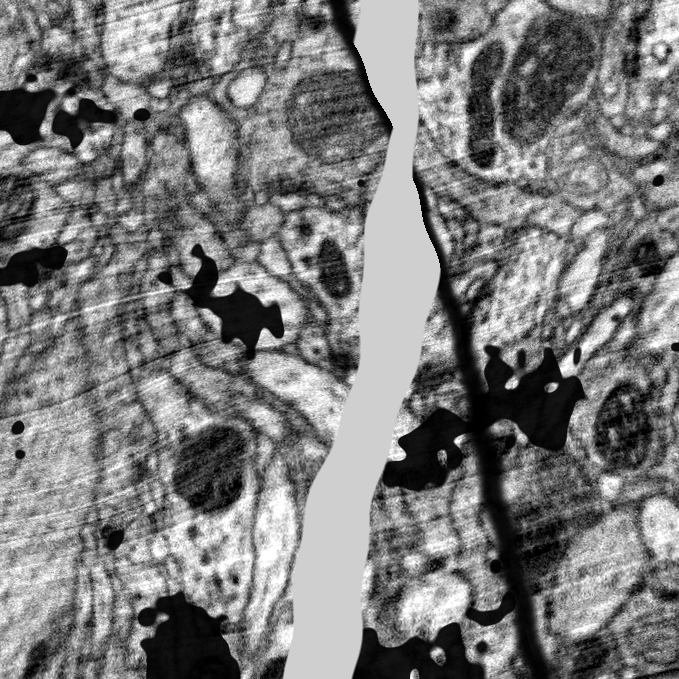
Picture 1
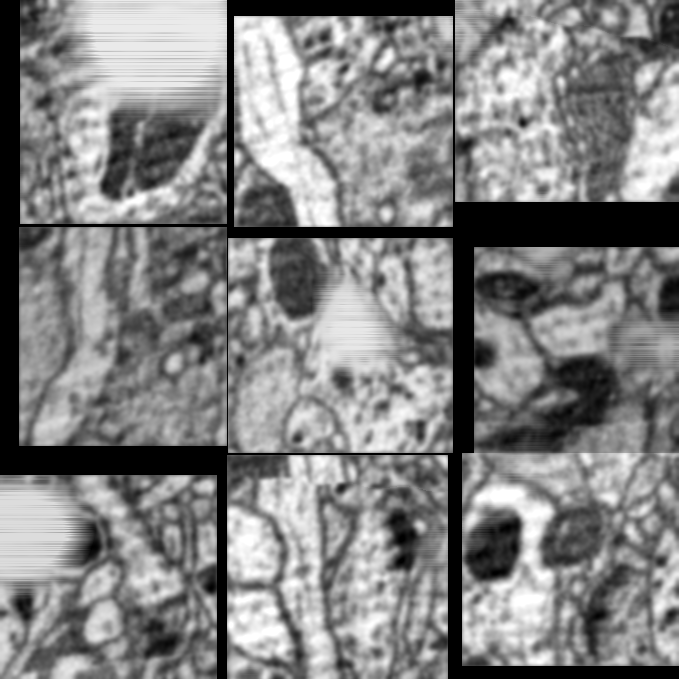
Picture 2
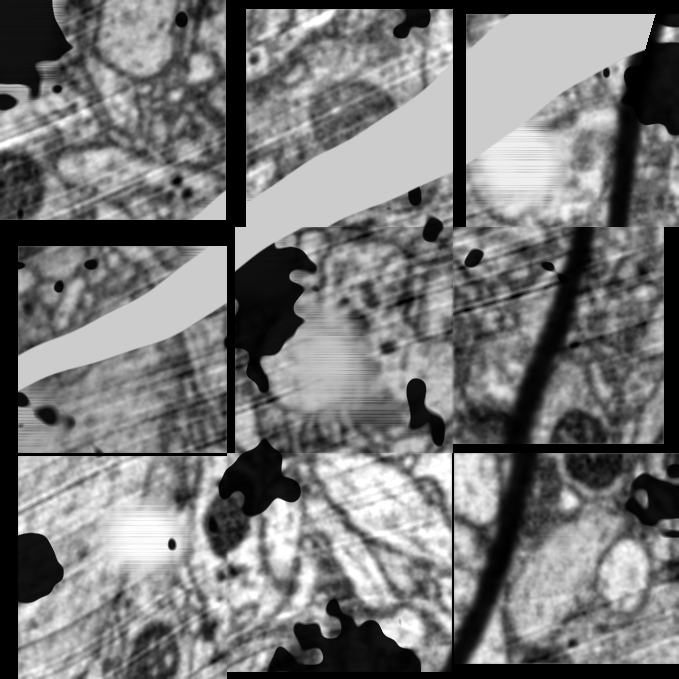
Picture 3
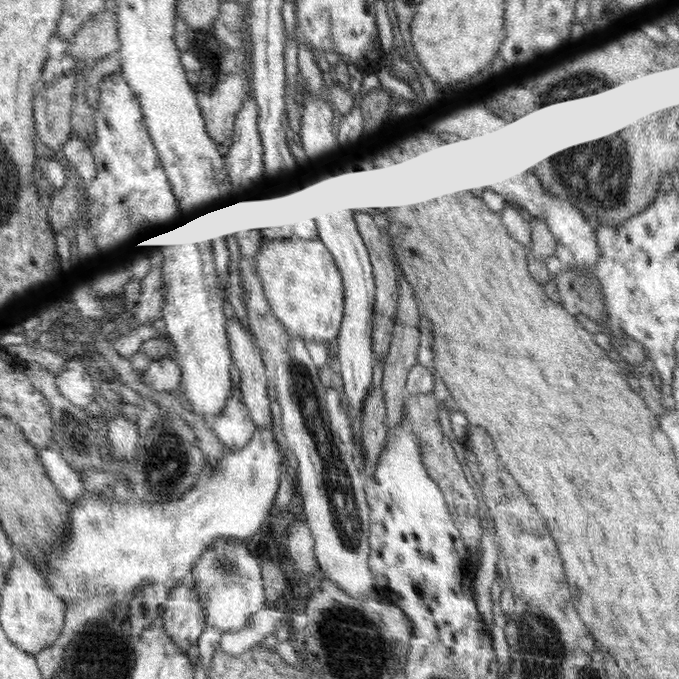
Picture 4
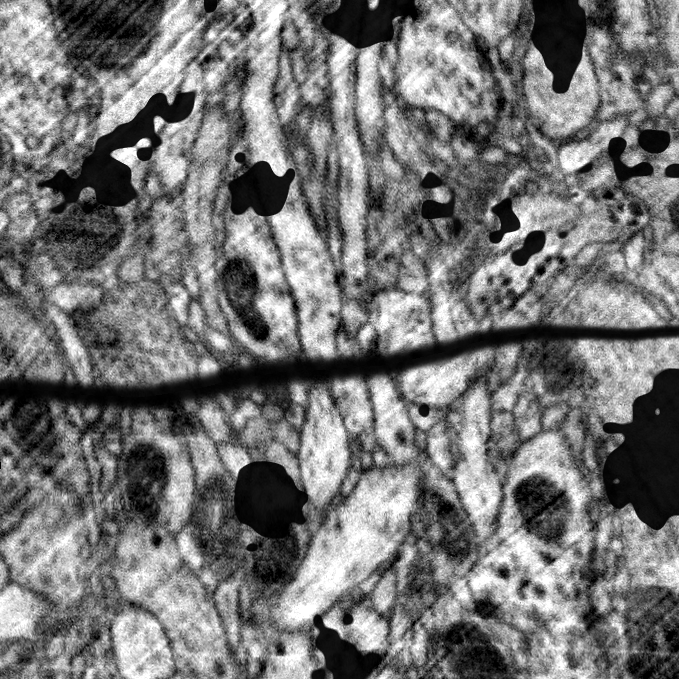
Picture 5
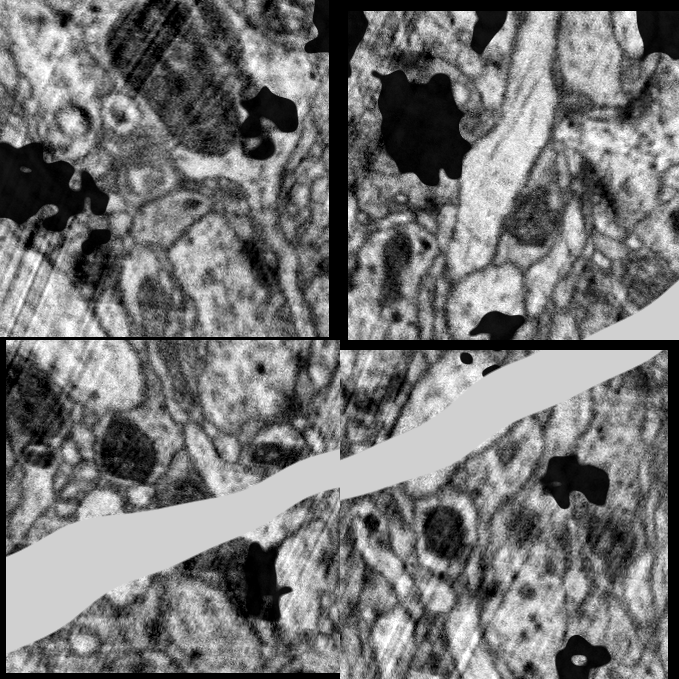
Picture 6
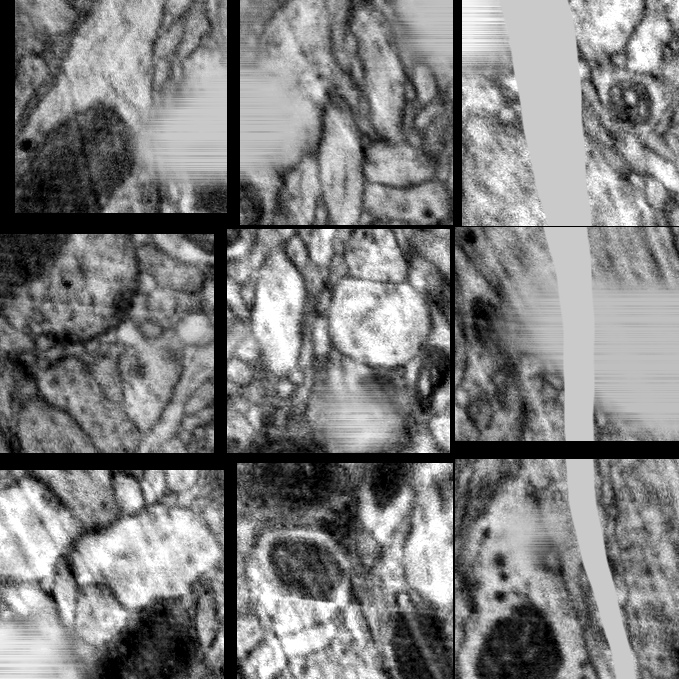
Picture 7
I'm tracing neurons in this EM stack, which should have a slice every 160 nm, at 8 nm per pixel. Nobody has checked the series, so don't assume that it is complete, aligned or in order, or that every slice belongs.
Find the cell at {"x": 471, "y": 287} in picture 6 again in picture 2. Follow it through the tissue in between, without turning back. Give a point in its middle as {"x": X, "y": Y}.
{"x": 239, "y": 542}

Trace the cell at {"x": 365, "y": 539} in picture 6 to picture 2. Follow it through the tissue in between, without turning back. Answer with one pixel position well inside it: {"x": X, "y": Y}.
{"x": 104, "y": 580}

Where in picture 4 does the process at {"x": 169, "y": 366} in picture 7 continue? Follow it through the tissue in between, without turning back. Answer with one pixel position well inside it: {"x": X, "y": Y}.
{"x": 75, "y": 385}

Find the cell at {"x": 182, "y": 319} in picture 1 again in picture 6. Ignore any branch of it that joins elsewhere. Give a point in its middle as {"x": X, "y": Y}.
{"x": 540, "y": 279}

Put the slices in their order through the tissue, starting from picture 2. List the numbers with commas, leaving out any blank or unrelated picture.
2, 6, 1, 3, 5, 4, 7

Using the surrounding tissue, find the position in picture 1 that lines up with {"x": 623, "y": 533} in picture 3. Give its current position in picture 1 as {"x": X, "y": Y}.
{"x": 666, "y": 501}

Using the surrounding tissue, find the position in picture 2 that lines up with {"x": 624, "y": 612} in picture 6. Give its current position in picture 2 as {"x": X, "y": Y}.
{"x": 151, "y": 355}

